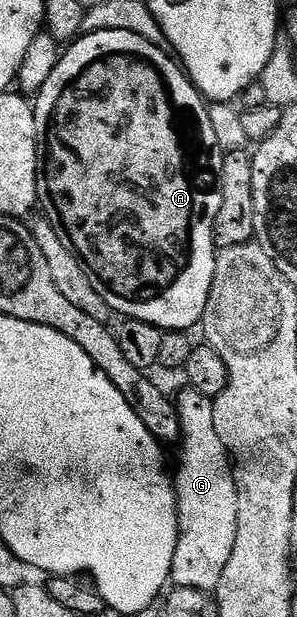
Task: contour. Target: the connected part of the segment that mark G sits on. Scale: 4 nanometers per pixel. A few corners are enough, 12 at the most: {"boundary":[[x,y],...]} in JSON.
{"boundary":[[175,400],[178,545],[171,582],[215,592],[238,489],[213,400]]}

